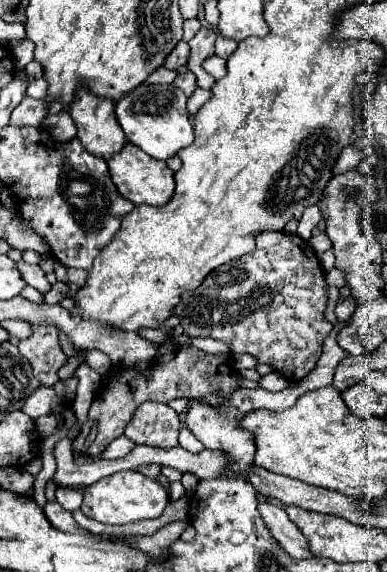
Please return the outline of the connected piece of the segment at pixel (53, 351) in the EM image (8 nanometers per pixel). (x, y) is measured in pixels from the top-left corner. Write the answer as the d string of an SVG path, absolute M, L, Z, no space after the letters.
M31 324L31 330L33 334L19 342L19 350L29 360L35 378L45 386L53 386L59 382L59 368L67 364L67 356L57 342L57 330L55 326L39 324Z

